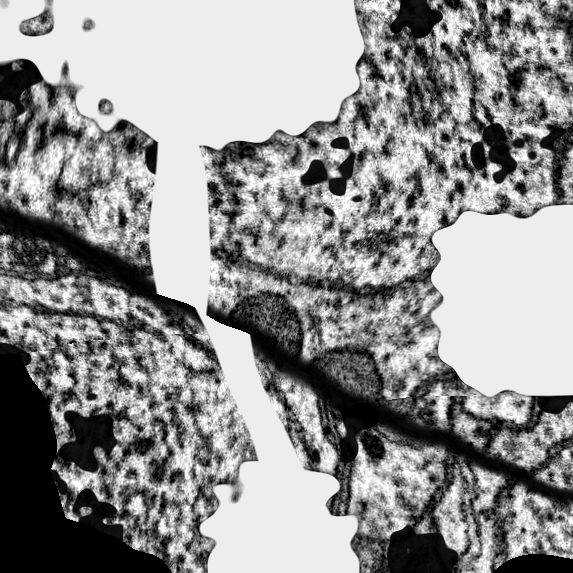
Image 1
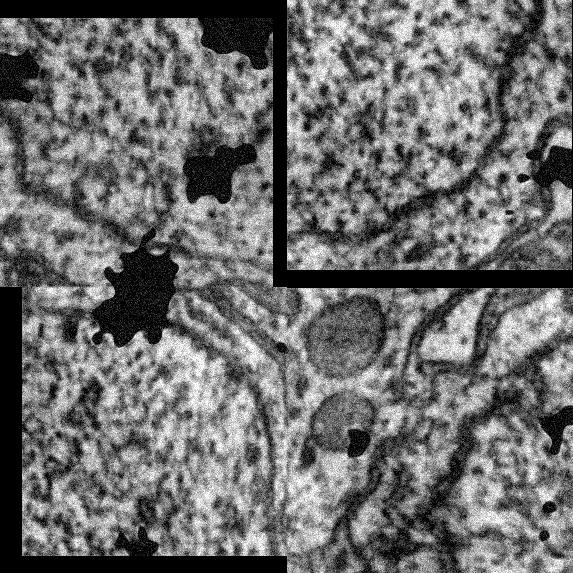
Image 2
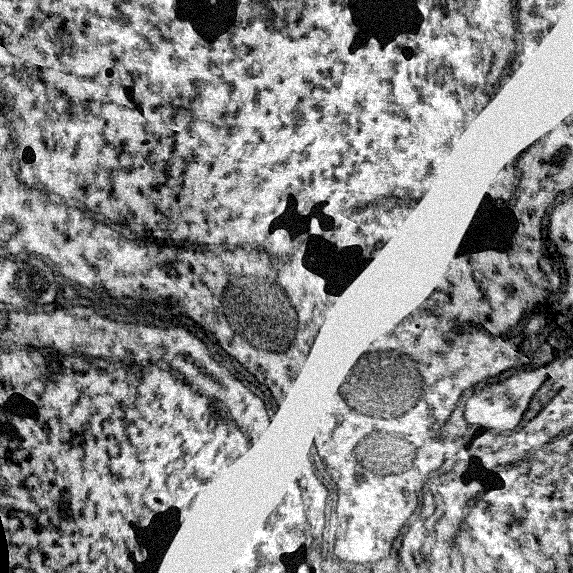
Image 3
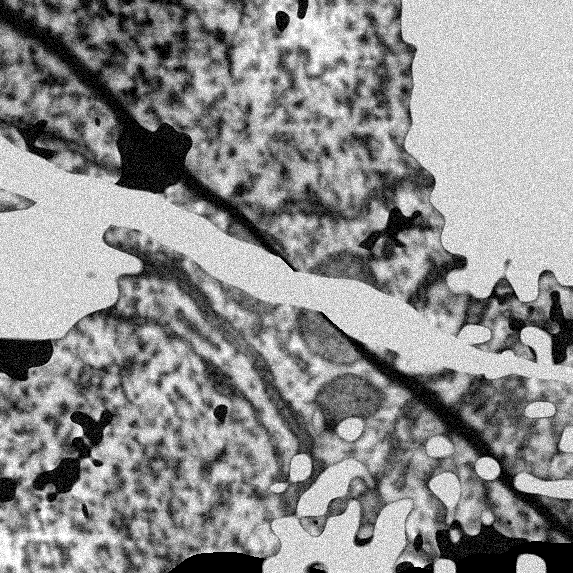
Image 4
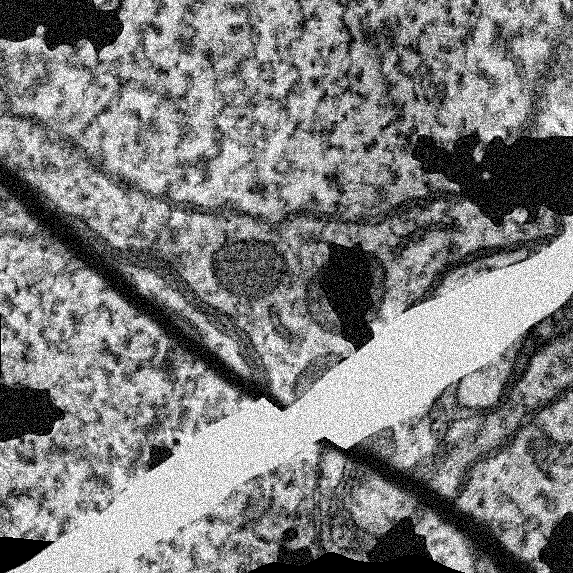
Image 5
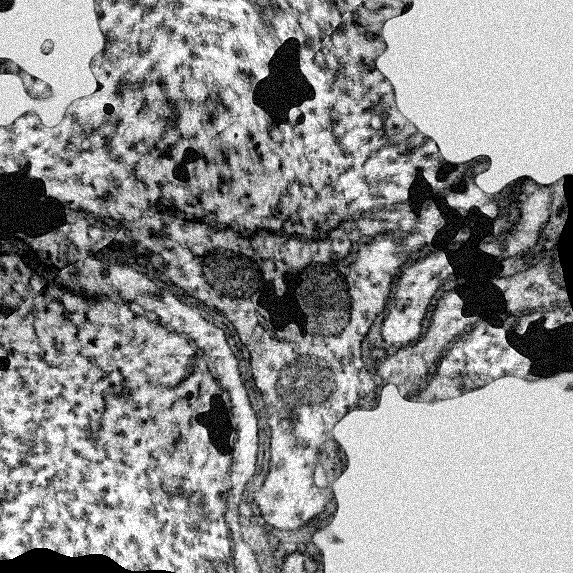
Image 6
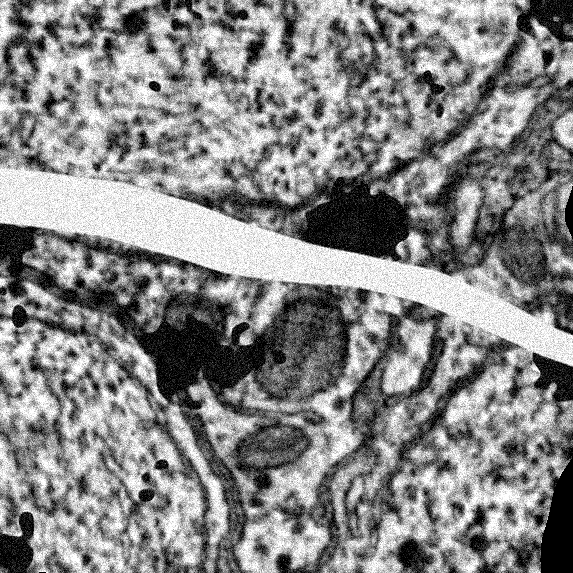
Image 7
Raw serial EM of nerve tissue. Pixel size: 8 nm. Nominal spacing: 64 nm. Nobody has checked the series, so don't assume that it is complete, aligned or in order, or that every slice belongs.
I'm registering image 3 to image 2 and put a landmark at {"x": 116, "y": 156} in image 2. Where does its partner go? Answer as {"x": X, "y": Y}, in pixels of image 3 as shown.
{"x": 120, "y": 146}

